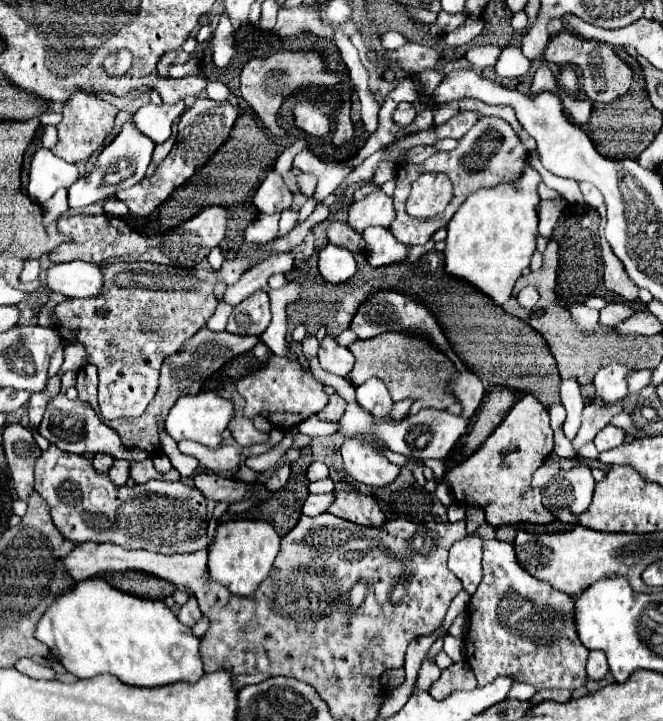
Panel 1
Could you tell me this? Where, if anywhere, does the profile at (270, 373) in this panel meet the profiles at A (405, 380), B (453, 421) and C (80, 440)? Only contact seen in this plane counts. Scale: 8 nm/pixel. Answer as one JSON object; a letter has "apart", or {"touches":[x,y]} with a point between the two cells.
{"A":"apart","B":{"touches":[316,376]},"C":"apart"}

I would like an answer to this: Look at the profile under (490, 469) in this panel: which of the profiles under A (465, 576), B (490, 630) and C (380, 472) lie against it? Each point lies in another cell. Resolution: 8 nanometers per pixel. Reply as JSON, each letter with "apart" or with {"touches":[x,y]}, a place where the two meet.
{"A":"apart","B":{"touches":[490,524]},"C":"apart"}

